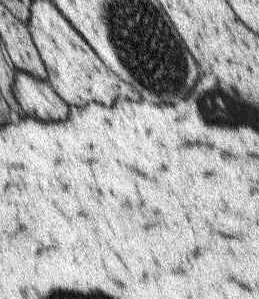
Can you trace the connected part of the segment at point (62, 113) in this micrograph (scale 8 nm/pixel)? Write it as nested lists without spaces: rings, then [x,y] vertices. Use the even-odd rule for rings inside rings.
[[[19,70],[16,97],[22,105],[23,115],[39,117],[46,123],[70,119],[72,106],[58,95],[57,88],[49,80],[39,79],[31,73]]]

